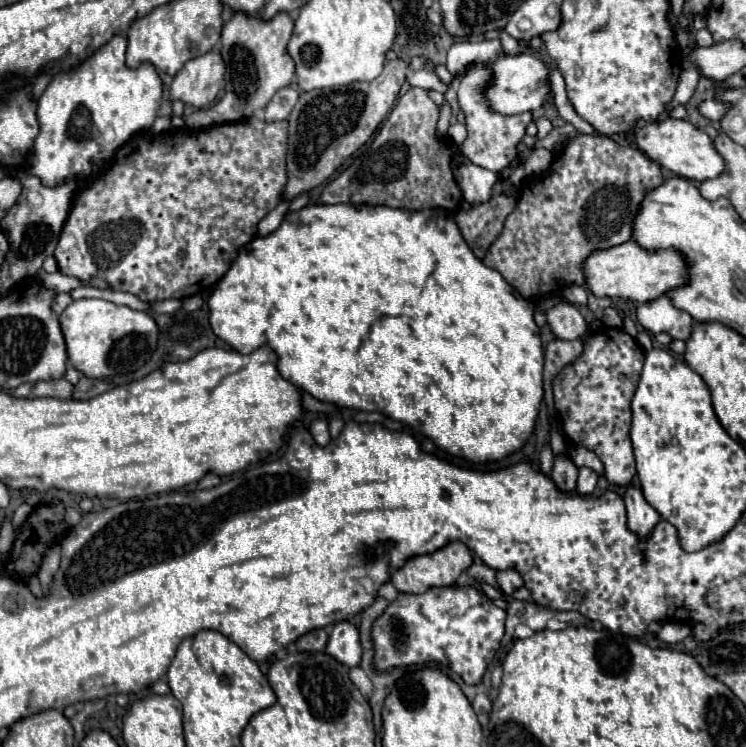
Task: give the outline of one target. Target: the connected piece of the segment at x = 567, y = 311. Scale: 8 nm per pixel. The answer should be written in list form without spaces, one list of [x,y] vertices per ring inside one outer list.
[[[562,301],[550,307],[546,317],[548,317],[548,325],[552,327],[552,333],[558,339],[572,341],[572,339],[578,339],[588,329],[588,323],[580,315],[580,311],[568,301]]]

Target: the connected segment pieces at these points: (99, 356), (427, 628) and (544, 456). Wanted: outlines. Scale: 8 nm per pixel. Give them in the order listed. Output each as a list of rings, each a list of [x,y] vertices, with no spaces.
[[[104,299],[72,301],[60,315],[68,361],[92,379],[112,379],[142,367],[158,345],[158,327],[152,315]]]
[[[430,587],[426,593],[408,595],[400,593],[396,601],[392,601],[384,613],[372,623],[372,643],[374,643],[374,659],[372,669],[376,671],[392,671],[398,667],[408,665],[424,665],[424,663],[440,663],[444,667],[450,667],[456,675],[464,679],[468,685],[478,685],[484,677],[490,661],[494,659],[496,651],[500,649],[500,641],[504,637],[504,623],[506,623],[506,611],[496,607],[486,595],[482,595],[476,587]]]
[[[547,445],[540,453],[540,470],[547,475],[551,471],[553,464],[554,455],[549,445]]]

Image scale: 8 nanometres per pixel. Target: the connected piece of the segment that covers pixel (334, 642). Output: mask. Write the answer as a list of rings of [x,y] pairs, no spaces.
[[[348,621],[334,623],[334,629],[326,645],[326,653],[330,653],[338,663],[346,667],[358,667],[362,655],[358,629]]]

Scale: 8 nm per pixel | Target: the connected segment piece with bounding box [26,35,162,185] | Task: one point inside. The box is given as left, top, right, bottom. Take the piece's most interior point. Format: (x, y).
(85, 114)

